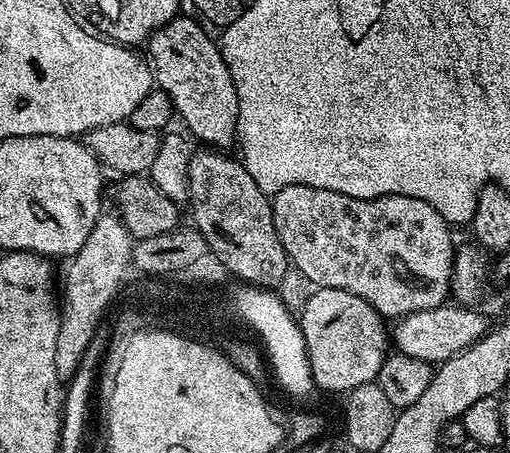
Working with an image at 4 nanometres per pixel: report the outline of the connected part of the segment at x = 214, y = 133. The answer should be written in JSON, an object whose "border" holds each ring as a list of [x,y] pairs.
{"border":[[[184,17],[171,18],[162,28],[152,31],[146,43],[146,61],[152,68],[155,85],[170,96],[173,111],[188,125],[187,133],[205,147],[228,148],[236,138],[238,124],[238,92],[230,68],[220,55],[217,39],[213,35],[211,38],[195,17]]]}

